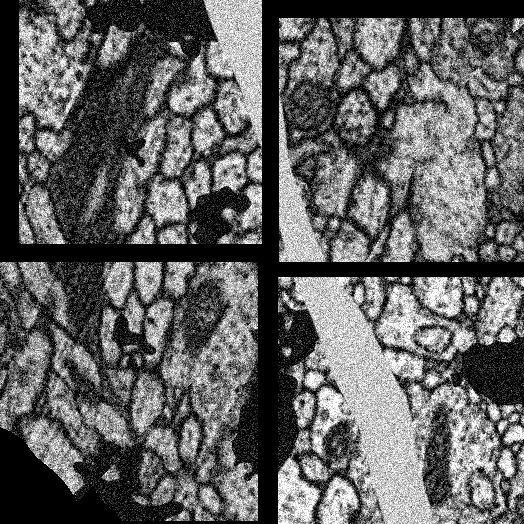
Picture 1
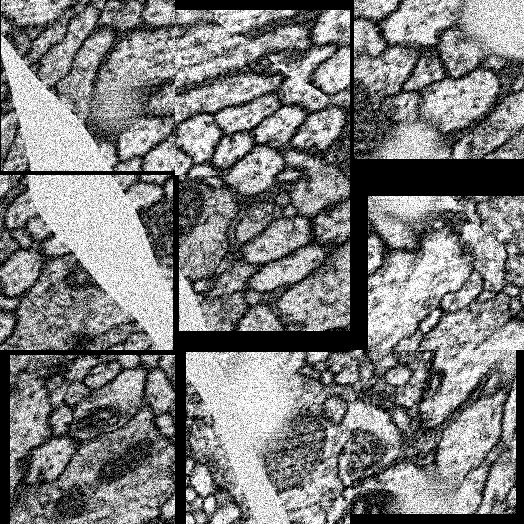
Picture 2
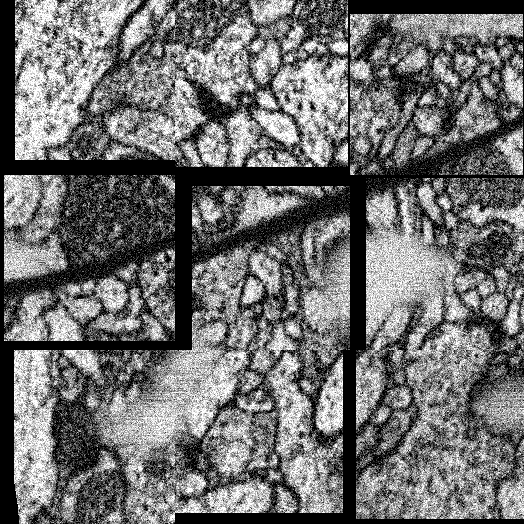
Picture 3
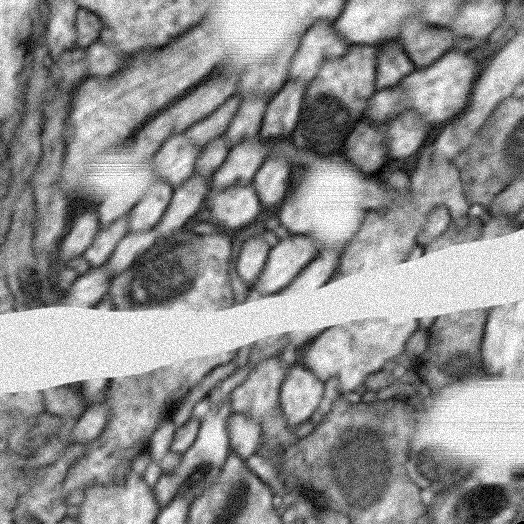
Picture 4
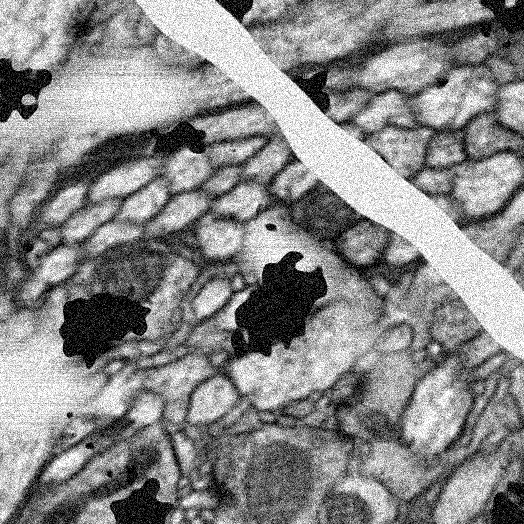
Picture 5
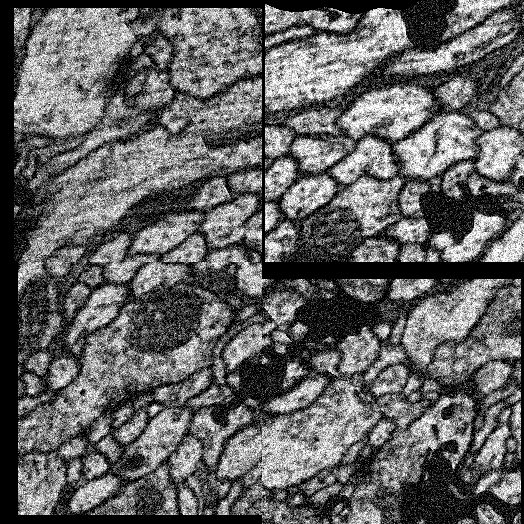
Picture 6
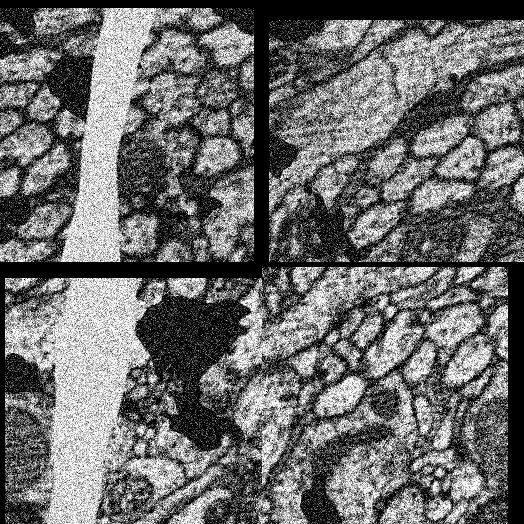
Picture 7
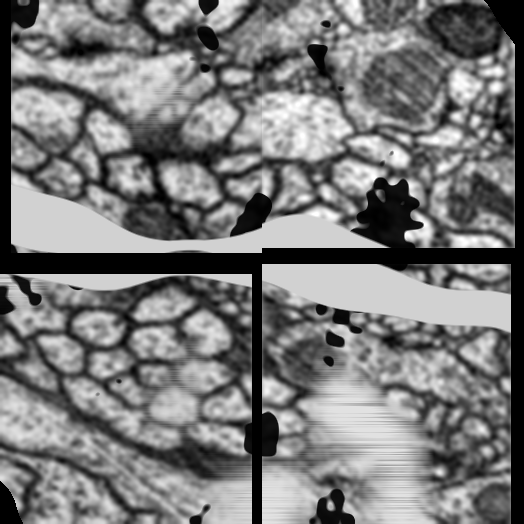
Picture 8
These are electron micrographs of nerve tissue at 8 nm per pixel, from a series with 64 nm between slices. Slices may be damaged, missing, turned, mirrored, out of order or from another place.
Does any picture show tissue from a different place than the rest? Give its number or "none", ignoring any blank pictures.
3

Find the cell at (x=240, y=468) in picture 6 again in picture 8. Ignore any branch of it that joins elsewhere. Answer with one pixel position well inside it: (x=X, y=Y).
(x=375, y=147)

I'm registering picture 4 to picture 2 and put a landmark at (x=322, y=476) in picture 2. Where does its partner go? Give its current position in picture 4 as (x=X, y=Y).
(x=395, y=484)

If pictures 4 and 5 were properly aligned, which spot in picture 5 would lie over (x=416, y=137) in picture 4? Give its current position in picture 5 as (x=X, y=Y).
(x=410, y=251)

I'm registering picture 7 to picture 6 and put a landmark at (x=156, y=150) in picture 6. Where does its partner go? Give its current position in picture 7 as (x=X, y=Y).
(x=418, y=55)

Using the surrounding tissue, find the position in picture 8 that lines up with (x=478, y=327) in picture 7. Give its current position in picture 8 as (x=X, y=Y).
(x=345, y=160)

